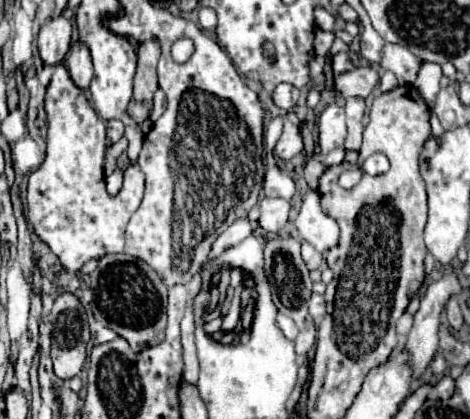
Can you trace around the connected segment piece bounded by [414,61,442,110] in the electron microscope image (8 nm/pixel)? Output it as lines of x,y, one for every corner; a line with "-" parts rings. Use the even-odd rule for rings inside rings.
422,61
420,71
418,71
418,79
414,85
418,85
420,95
426,99
429,108
432,110
434,102
441,87
438,87
438,81
442,77
442,69
438,63
430,63
430,61

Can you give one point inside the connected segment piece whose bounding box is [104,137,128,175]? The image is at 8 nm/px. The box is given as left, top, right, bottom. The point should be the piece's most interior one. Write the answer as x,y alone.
113,152

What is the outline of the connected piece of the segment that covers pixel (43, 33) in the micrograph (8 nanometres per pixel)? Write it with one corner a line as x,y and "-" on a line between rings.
62,15
50,19
50,23
40,27
38,37
38,53
46,65
58,65
70,49
72,23

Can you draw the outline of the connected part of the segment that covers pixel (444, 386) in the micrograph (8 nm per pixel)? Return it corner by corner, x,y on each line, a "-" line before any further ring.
444,375
436,385
436,393
440,399
450,399
454,393
454,379
450,375

